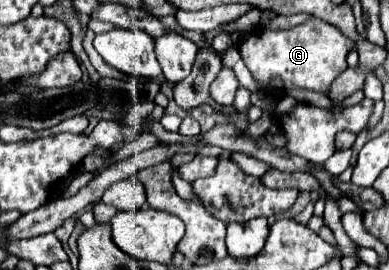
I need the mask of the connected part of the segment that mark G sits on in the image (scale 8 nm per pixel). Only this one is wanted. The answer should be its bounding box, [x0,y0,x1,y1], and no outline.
[237,18,355,94]

